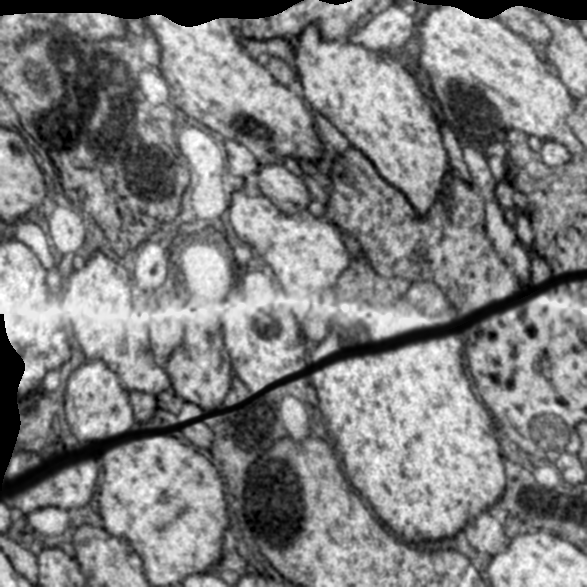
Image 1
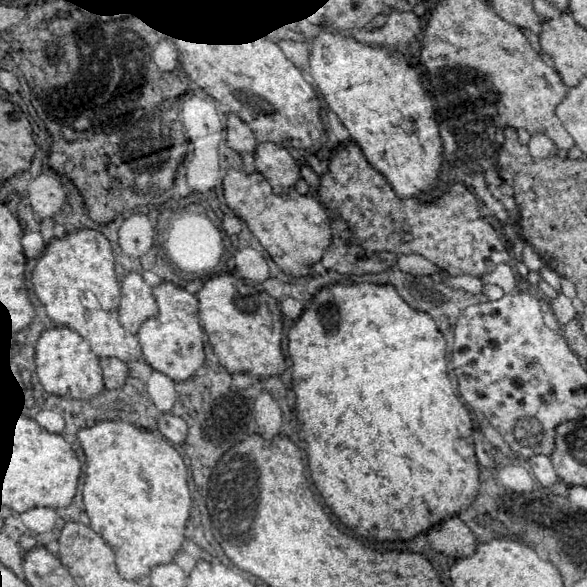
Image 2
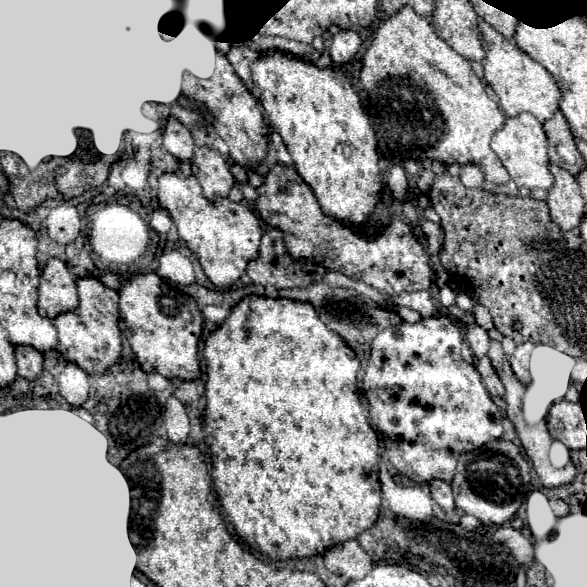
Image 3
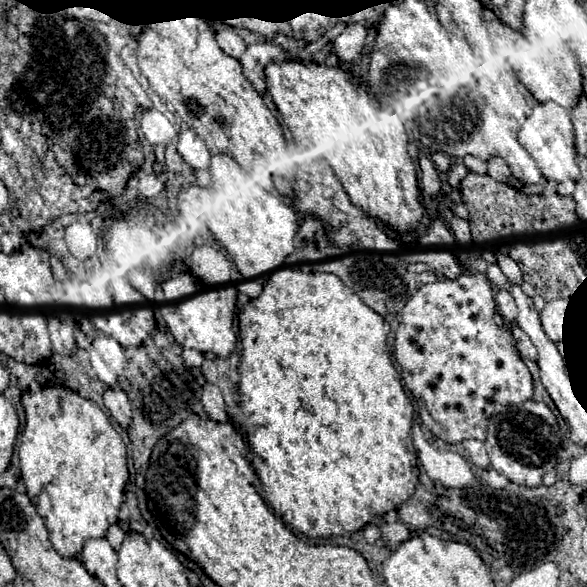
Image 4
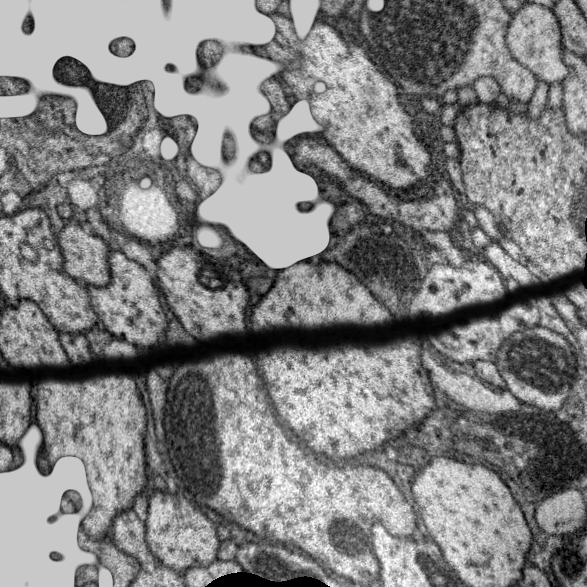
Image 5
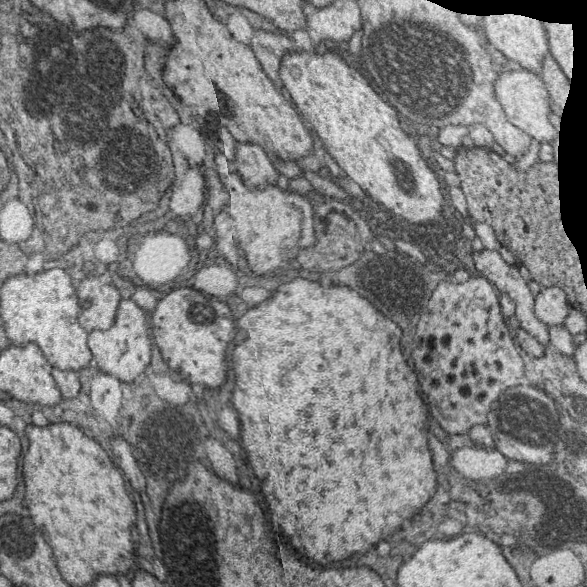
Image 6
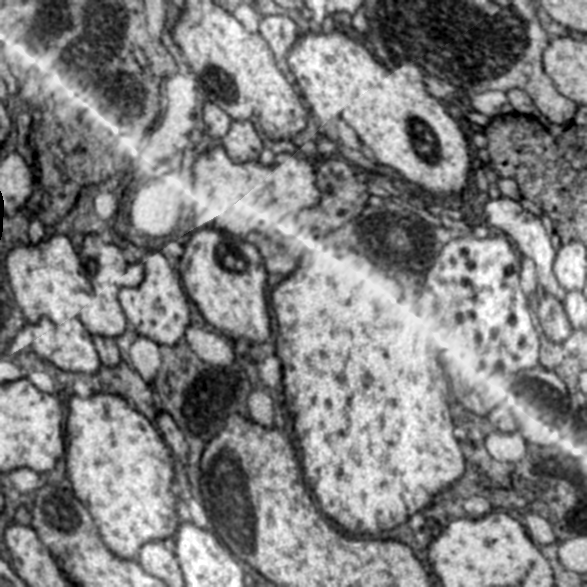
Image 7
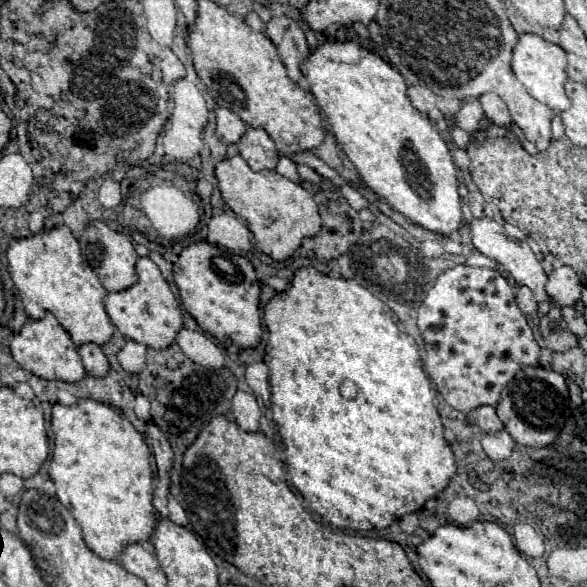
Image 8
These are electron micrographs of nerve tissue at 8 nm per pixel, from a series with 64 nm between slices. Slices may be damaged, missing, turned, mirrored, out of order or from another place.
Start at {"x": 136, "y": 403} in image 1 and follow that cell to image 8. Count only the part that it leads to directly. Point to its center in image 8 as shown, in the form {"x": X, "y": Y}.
{"x": 95, "y": 361}

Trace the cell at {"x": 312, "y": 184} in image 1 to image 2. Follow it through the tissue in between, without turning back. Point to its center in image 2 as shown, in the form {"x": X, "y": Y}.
{"x": 311, "y": 178}

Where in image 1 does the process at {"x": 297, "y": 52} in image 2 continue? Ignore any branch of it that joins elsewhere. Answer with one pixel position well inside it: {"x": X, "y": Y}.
{"x": 282, "y": 72}

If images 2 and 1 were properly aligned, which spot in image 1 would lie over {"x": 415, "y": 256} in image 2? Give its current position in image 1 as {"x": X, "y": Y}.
{"x": 429, "y": 283}

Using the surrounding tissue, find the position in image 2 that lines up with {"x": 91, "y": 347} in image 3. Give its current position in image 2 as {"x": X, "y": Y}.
{"x": 177, "y": 355}

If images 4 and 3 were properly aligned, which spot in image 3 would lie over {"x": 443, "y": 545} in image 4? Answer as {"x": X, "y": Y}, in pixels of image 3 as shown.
{"x": 404, "y": 578}

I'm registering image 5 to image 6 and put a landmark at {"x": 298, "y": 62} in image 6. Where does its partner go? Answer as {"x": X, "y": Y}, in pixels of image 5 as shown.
{"x": 282, "y": 32}

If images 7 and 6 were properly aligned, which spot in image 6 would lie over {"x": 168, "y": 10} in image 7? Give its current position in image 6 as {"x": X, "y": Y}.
{"x": 167, "y": 57}

